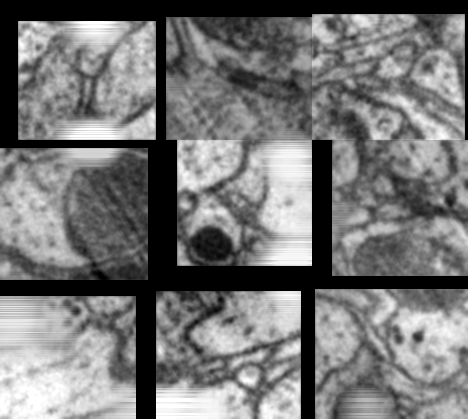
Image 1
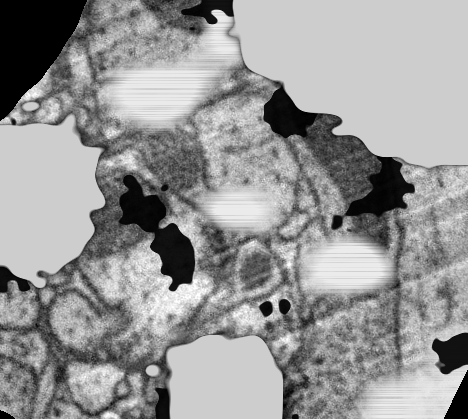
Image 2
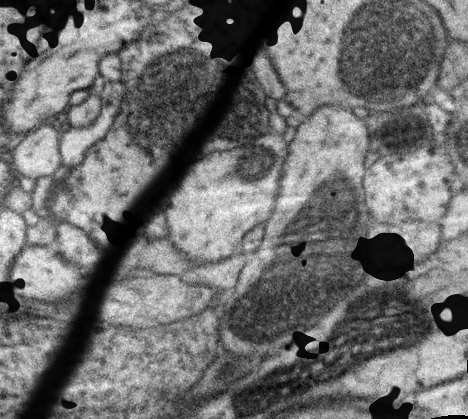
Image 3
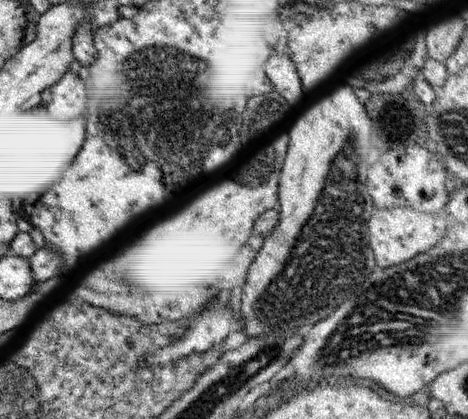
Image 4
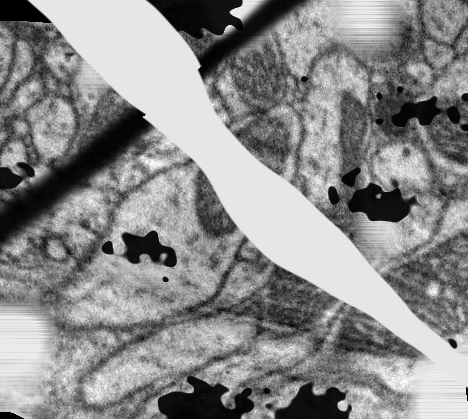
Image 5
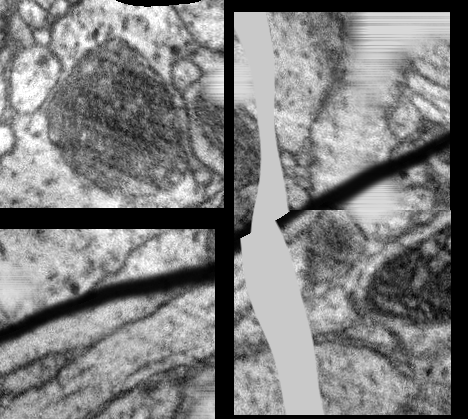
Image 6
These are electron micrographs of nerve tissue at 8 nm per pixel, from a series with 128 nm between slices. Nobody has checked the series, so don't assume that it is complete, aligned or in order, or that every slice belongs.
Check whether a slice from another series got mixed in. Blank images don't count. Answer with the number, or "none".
none

